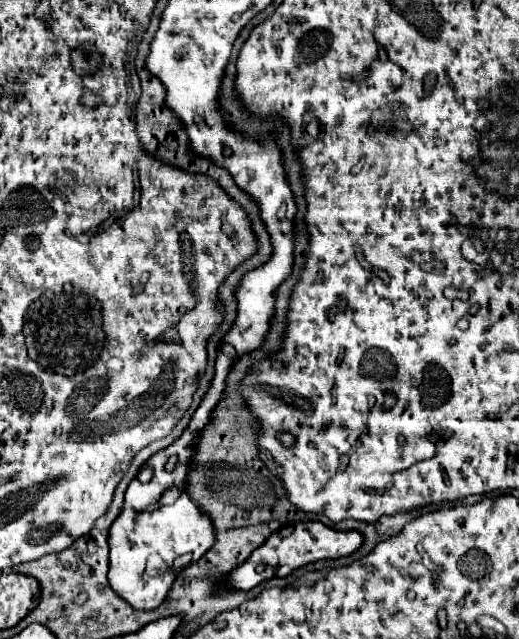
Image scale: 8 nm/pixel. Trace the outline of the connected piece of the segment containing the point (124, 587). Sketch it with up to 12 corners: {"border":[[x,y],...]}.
{"border":[[177,443],[145,463],[109,531],[109,583],[133,609],[157,609],[177,575],[147,559],[199,561],[217,541],[189,495],[159,505]]}

